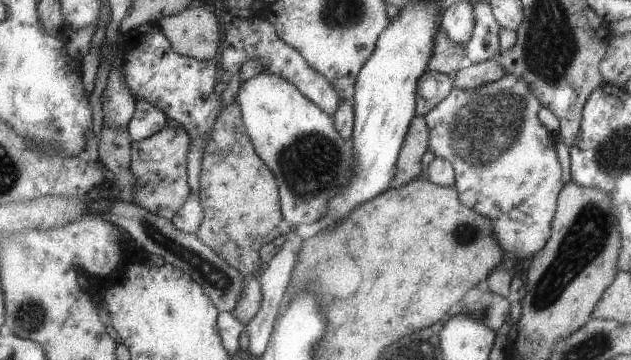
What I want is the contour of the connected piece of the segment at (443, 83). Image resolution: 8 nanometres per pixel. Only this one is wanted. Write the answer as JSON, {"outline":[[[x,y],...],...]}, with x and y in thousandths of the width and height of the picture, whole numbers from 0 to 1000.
{"outline":[[[675,194],[661,228],[659,319],[672,322],[694,281],[707,272],[716,239],[715,211]]]}

